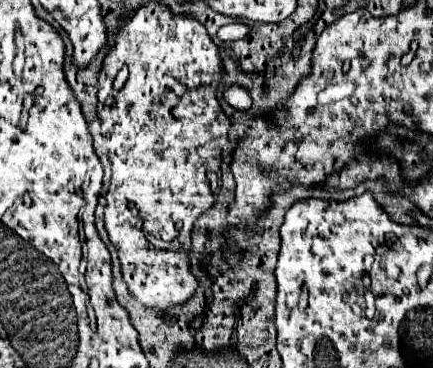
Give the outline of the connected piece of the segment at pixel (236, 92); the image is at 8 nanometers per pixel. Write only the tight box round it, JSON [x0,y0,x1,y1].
[224,85,252,111]

